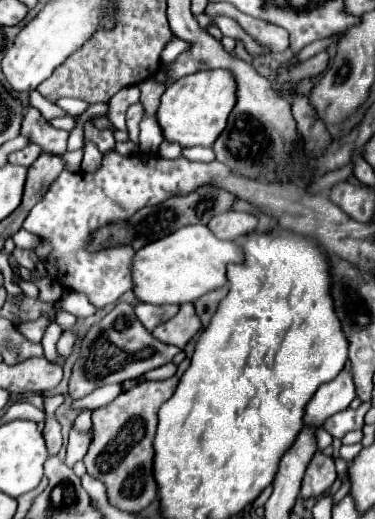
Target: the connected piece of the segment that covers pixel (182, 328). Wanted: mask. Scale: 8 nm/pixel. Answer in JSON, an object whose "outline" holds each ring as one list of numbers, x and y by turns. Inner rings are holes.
{"outline":[[184,303,178,311,178,315,174,315,170,321,158,325,152,335,162,341,162,343,170,343,176,345,180,349,186,347,186,343,196,335,194,333,194,321,196,321,196,333,202,329,202,323,192,307,192,303]]}

